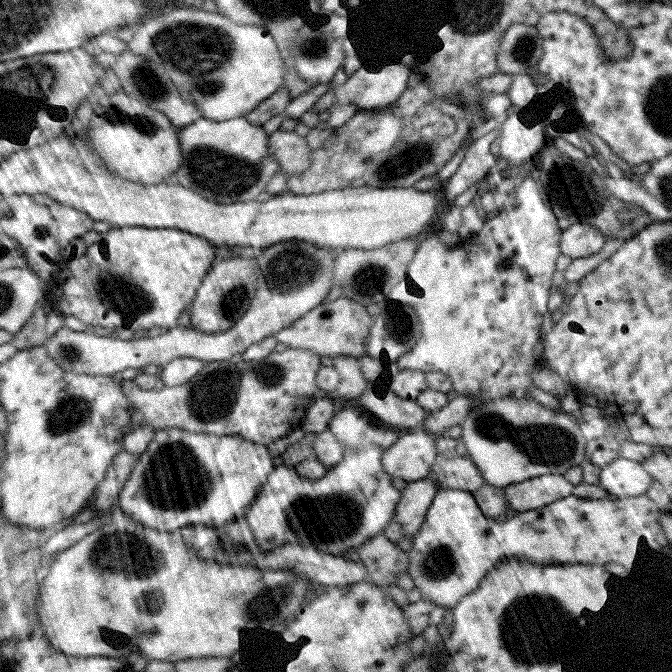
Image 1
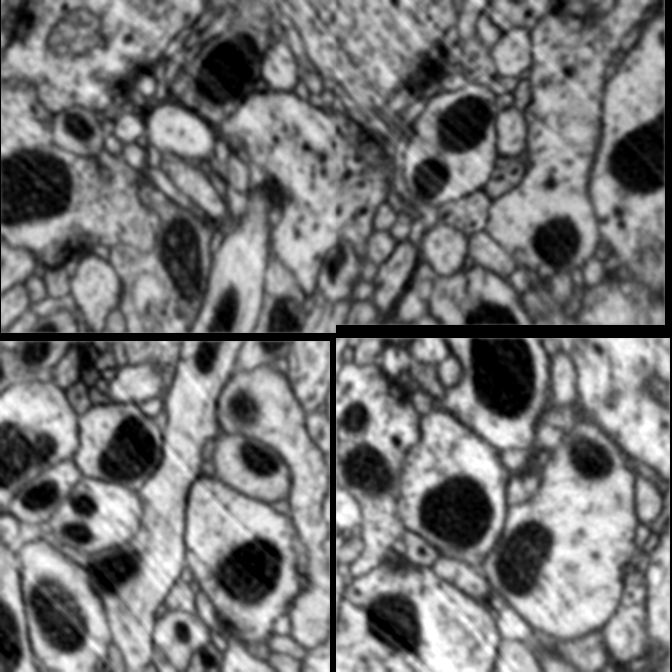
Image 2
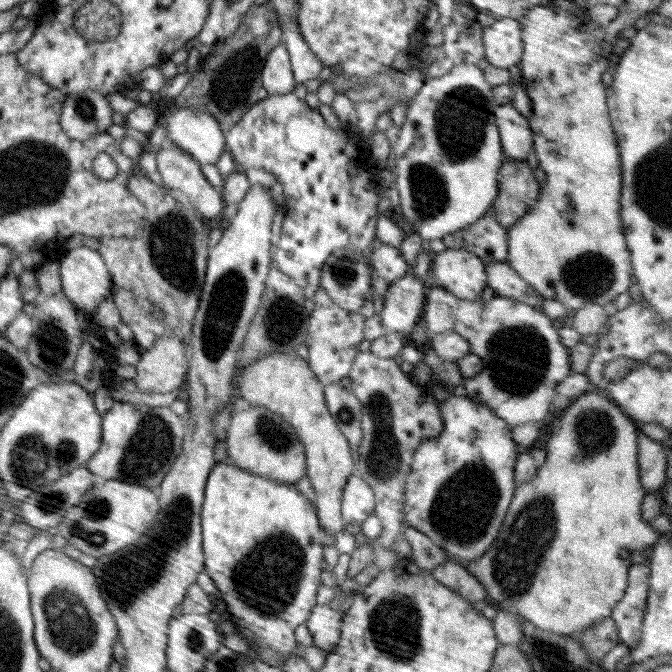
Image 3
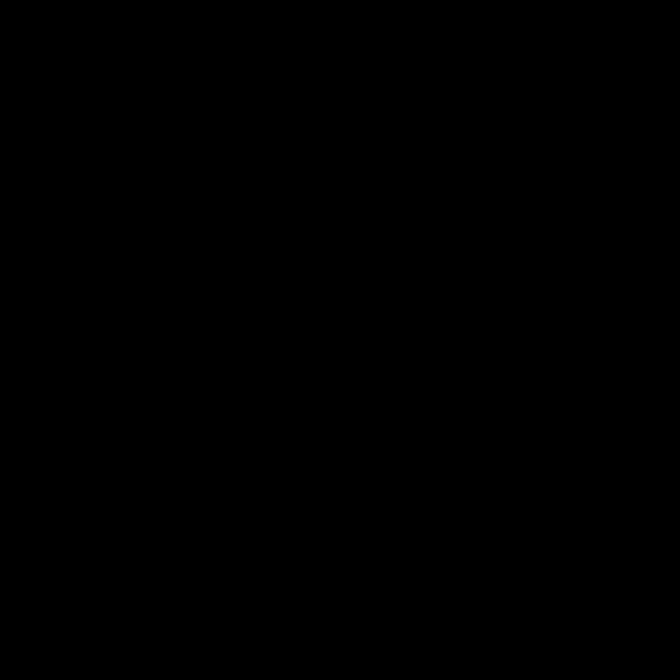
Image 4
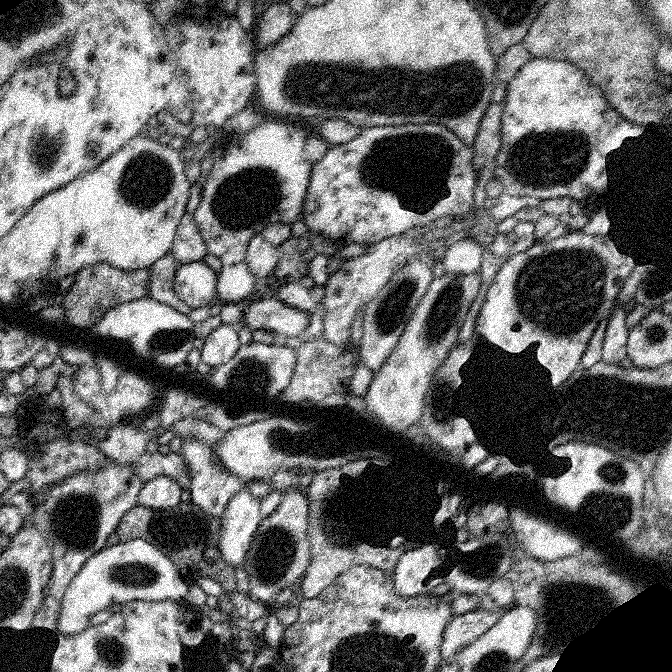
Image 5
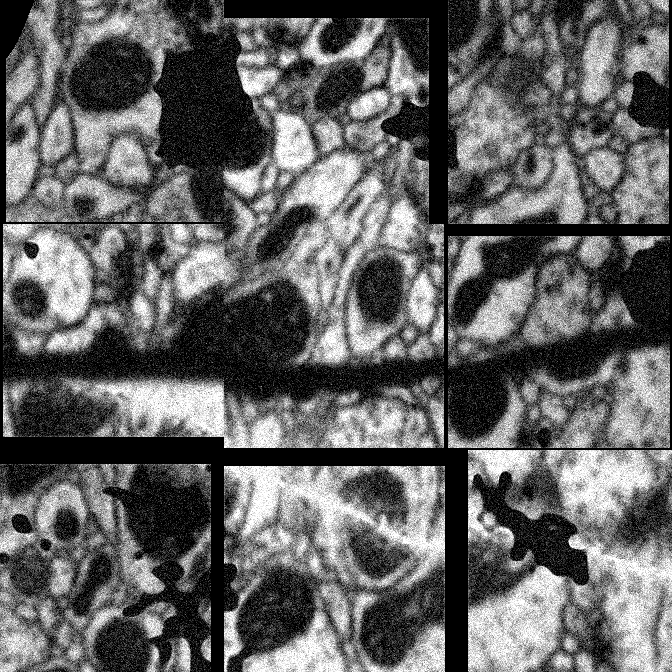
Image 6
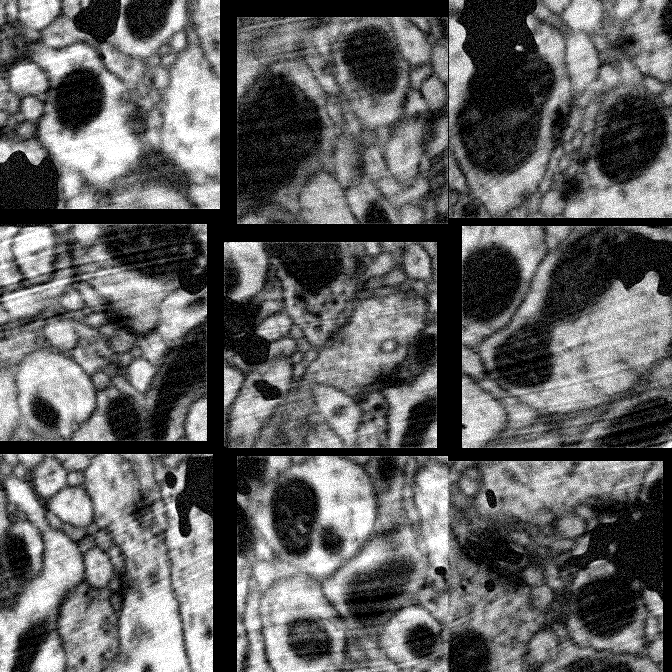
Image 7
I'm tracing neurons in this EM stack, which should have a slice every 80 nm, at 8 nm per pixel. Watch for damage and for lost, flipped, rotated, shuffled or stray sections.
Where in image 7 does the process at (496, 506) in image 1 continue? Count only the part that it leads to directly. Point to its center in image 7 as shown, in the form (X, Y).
(91, 632)

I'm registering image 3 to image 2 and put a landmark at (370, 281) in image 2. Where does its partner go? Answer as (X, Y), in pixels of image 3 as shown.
(380, 301)

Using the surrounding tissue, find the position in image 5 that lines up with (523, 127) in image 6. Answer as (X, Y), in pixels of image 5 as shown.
(70, 383)

